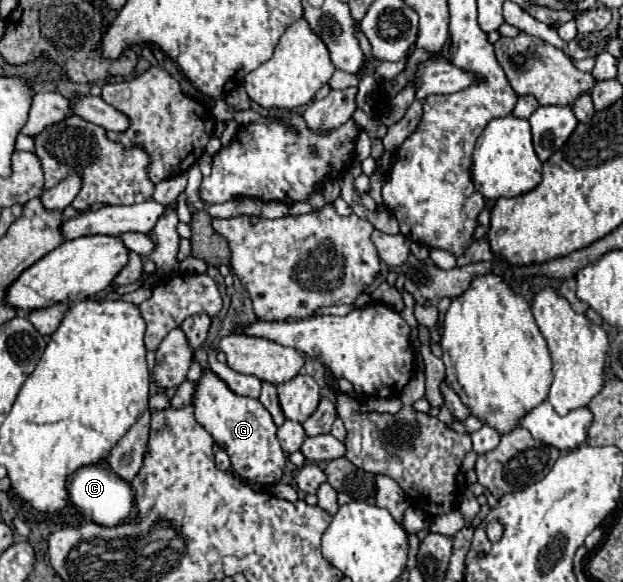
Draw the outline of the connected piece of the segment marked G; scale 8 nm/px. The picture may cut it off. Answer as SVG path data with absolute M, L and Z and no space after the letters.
M206 371L202 375L202 379L198 381L198 391L194 393L194 415L196 421L210 431L210 435L214 437L214 441L230 455L232 461L232 469L246 481L254 481L254 483L278 483L286 465L286 457L280 449L280 443L276 439L276 425L270 417L270 413L266 411L266 407L262 407L262 403L258 399L250 399L250 397L240 397L234 395L226 383L222 383L212 371Z

